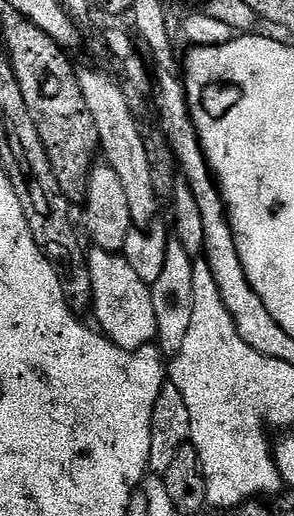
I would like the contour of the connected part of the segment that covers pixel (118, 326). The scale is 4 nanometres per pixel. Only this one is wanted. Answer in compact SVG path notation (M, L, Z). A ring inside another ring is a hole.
M95 248L89 252L87 265L92 275L92 310L107 340L130 352L151 344L158 336L158 328L150 286L140 280L121 254Z

